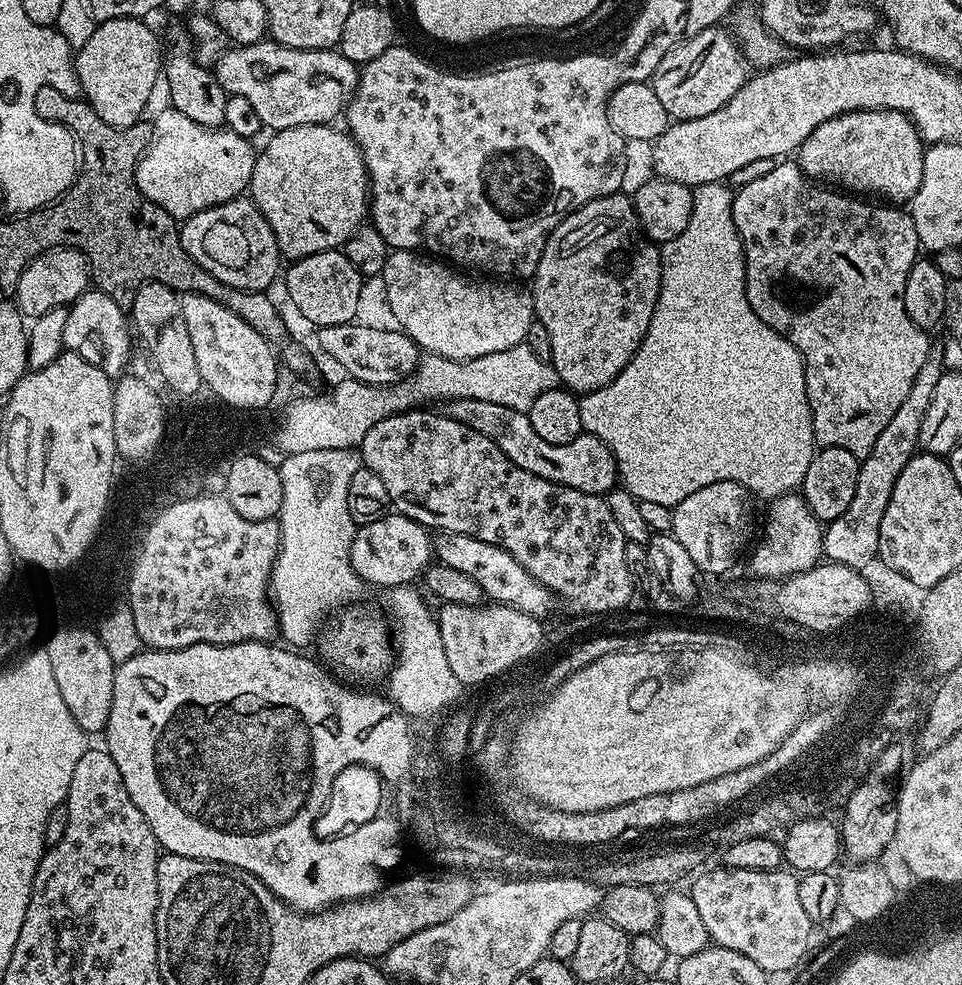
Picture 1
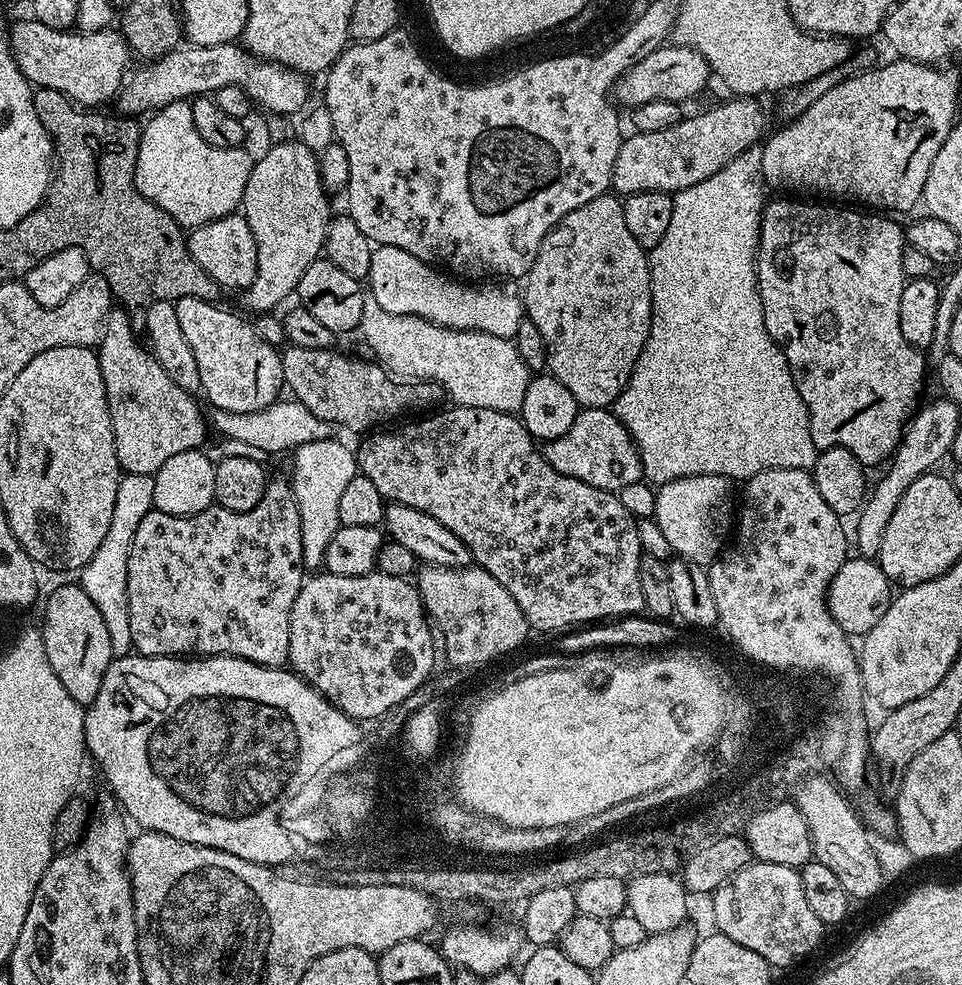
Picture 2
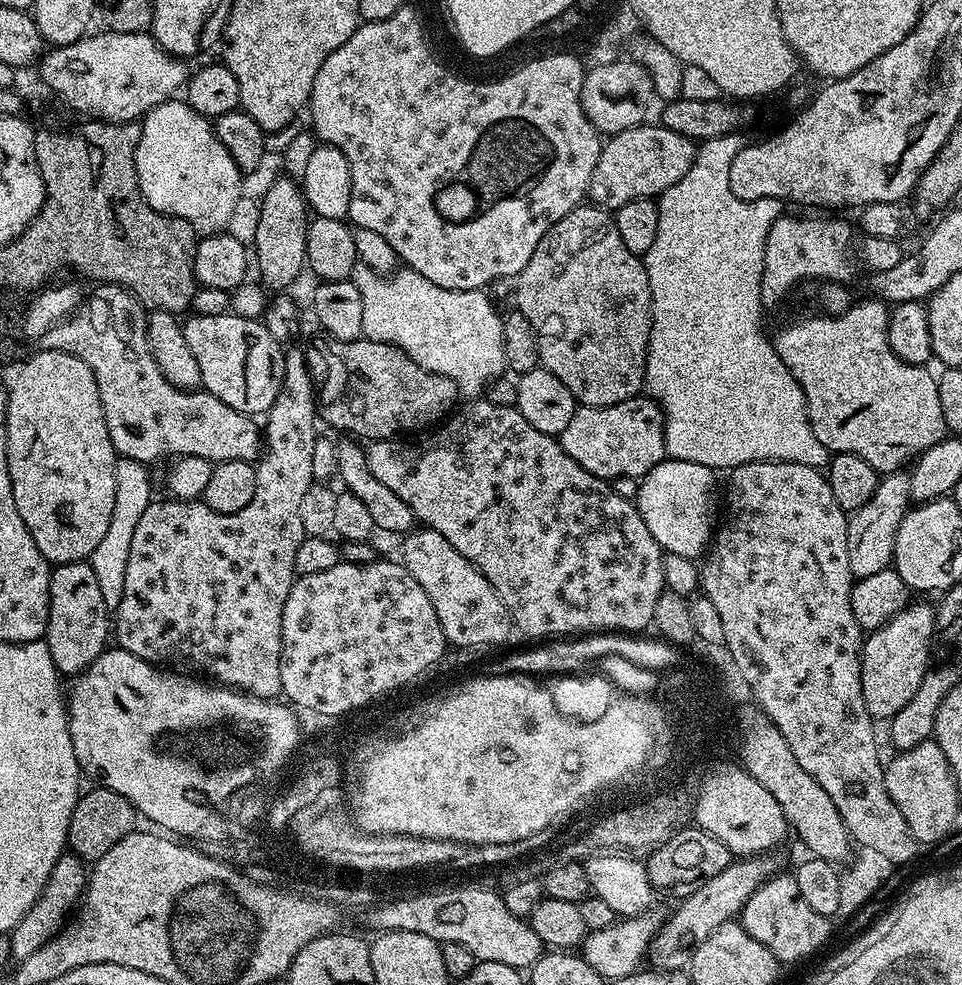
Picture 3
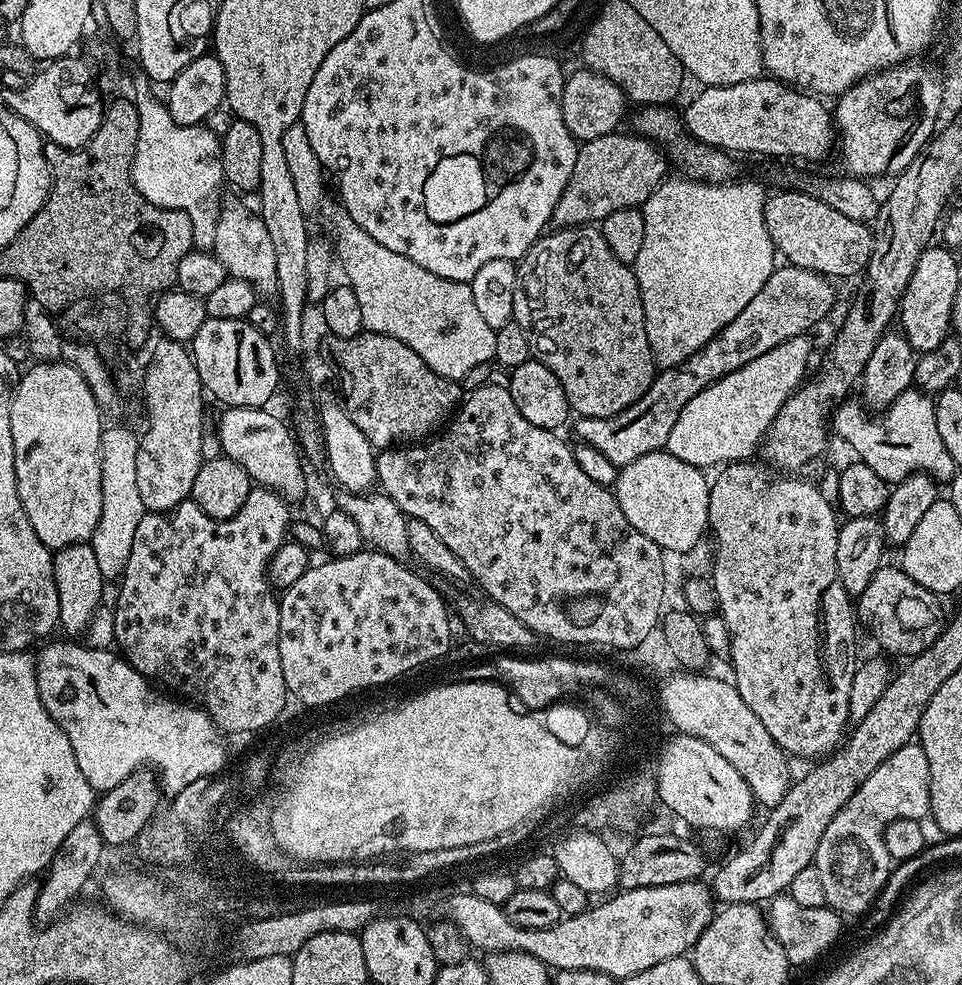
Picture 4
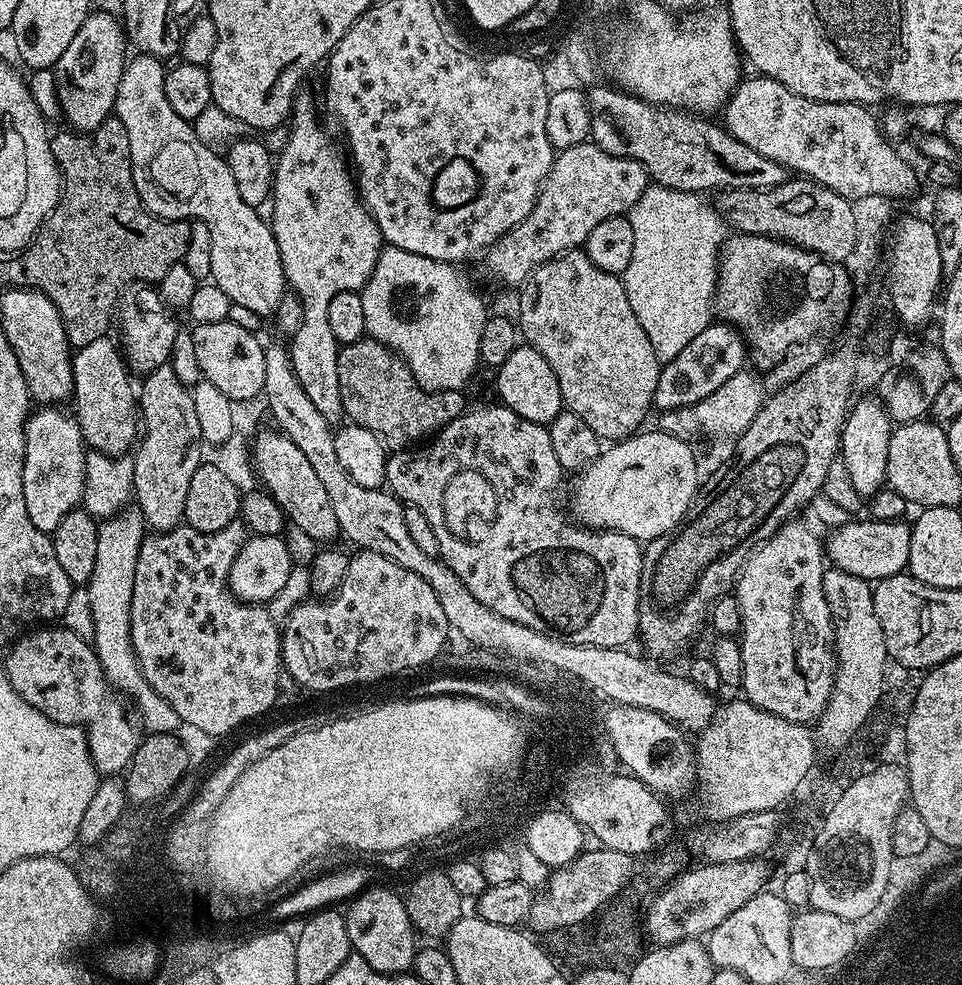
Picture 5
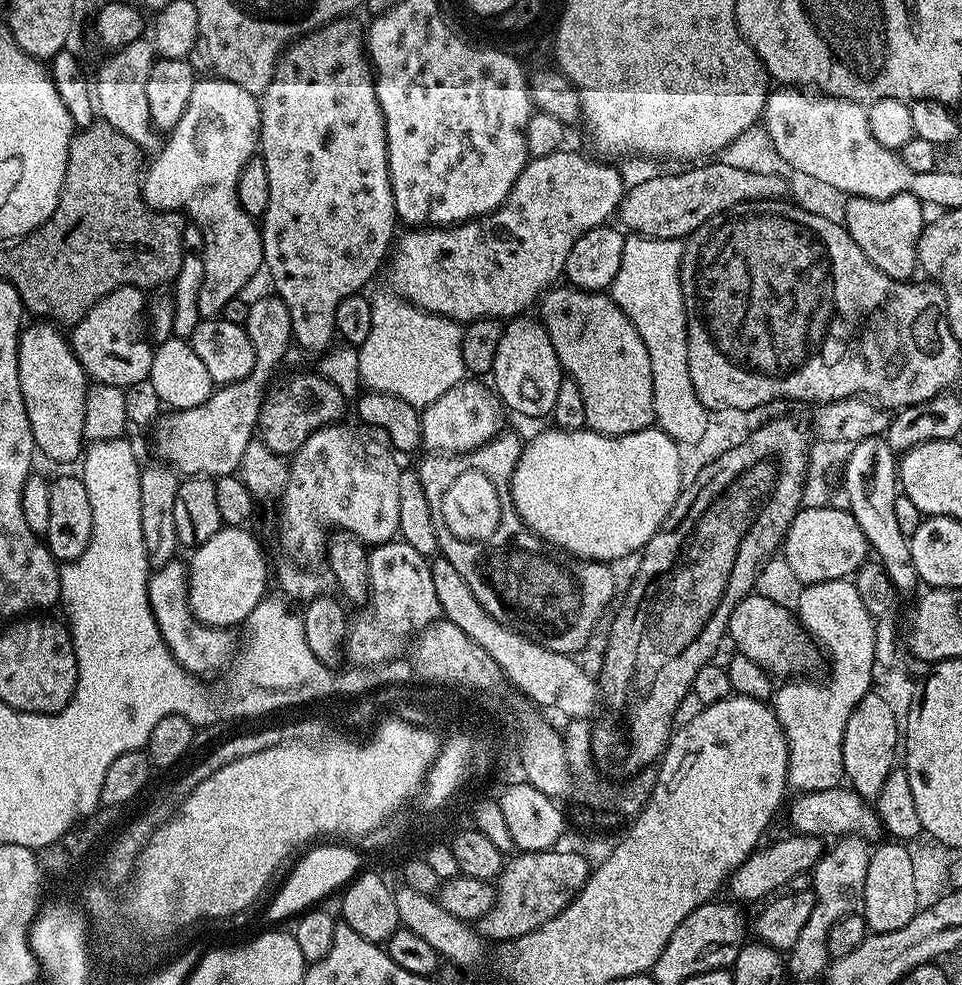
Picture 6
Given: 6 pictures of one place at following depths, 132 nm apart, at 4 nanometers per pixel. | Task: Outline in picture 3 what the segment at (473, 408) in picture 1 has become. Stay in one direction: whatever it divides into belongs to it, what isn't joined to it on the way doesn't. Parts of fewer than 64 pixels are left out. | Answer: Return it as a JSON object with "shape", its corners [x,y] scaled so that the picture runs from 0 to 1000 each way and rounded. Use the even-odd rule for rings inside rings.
{"shape":[[[673,400],[629,414],[600,413],[597,424],[593,424],[588,437],[582,439],[580,446],[584,457],[588,457],[588,461],[605,473],[605,477],[633,489],[638,485],[664,488],[665,484],[692,466],[690,418]]]}

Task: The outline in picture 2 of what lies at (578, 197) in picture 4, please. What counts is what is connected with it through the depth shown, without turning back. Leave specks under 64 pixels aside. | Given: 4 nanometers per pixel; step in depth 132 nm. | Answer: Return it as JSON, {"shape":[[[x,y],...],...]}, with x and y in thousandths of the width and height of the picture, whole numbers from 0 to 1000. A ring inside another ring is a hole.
{"shape":[[[786,99],[757,101],[761,102],[744,106],[725,118],[712,117],[692,132],[658,133],[654,142],[653,139],[646,141],[636,191],[646,200],[657,199],[660,195],[702,197],[713,193],[713,189],[721,189],[738,181],[738,177],[746,177],[746,173],[767,160],[767,156],[787,149],[798,126],[791,103]]]}

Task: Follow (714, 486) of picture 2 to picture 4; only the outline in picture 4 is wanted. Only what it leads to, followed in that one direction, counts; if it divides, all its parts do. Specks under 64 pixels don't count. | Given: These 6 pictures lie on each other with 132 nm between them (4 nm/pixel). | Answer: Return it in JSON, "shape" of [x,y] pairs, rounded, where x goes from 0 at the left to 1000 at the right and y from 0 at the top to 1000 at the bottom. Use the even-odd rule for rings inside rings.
{"shape":[[[692,457],[677,459],[643,476],[638,503],[659,538],[672,542],[691,561],[715,560],[737,539],[738,487],[732,483],[735,482],[729,476],[709,469],[709,465],[701,465]]]}

